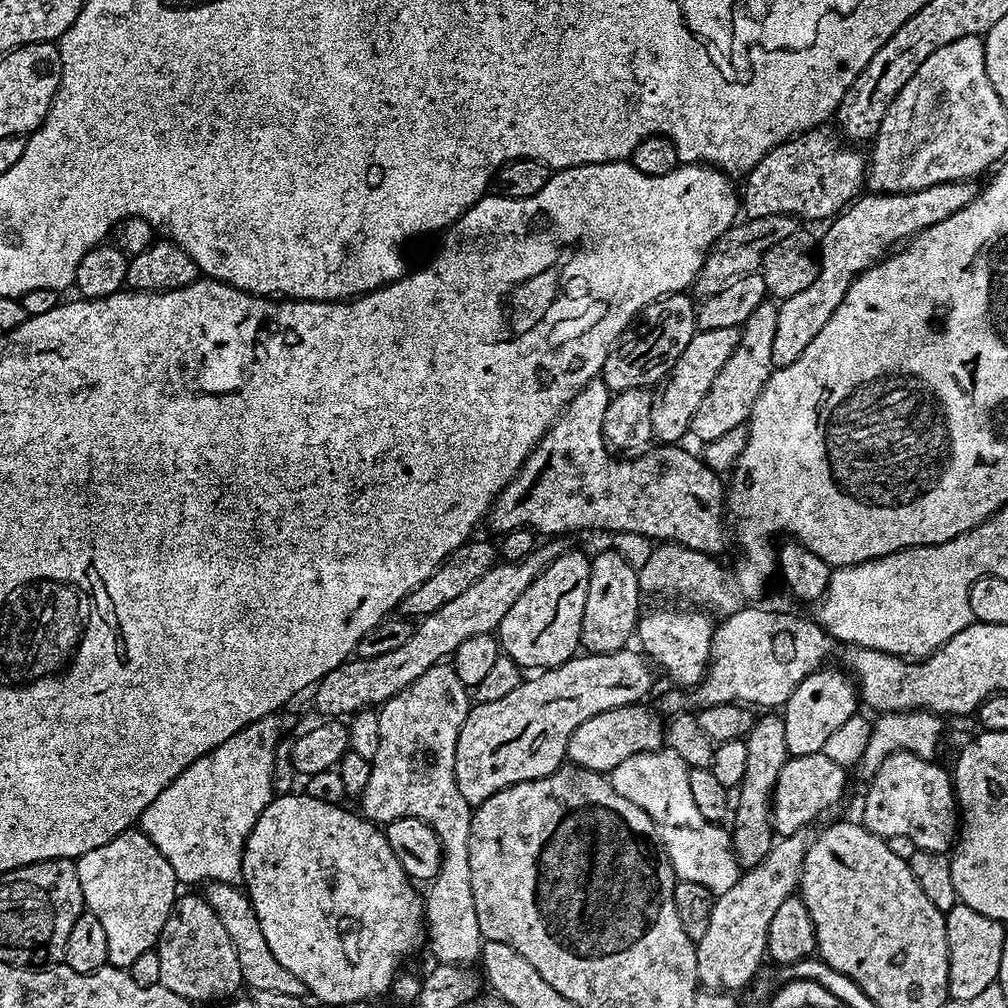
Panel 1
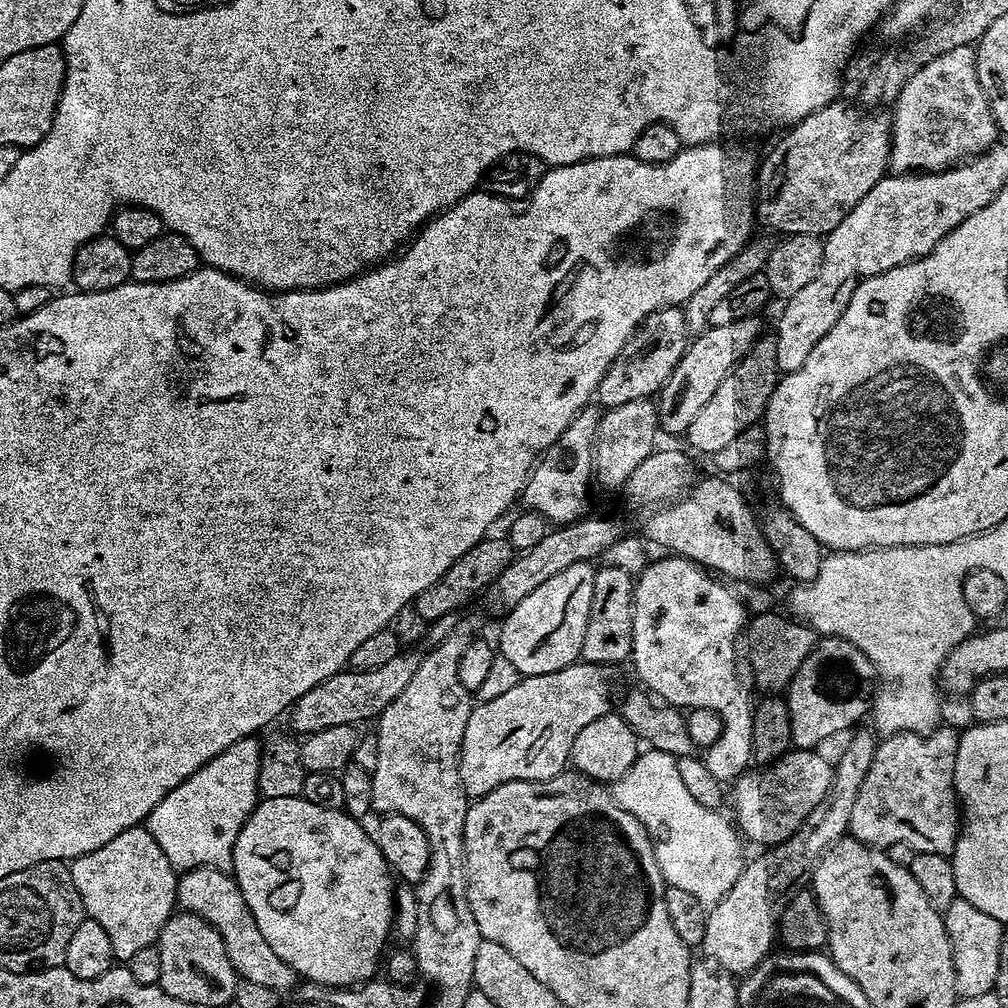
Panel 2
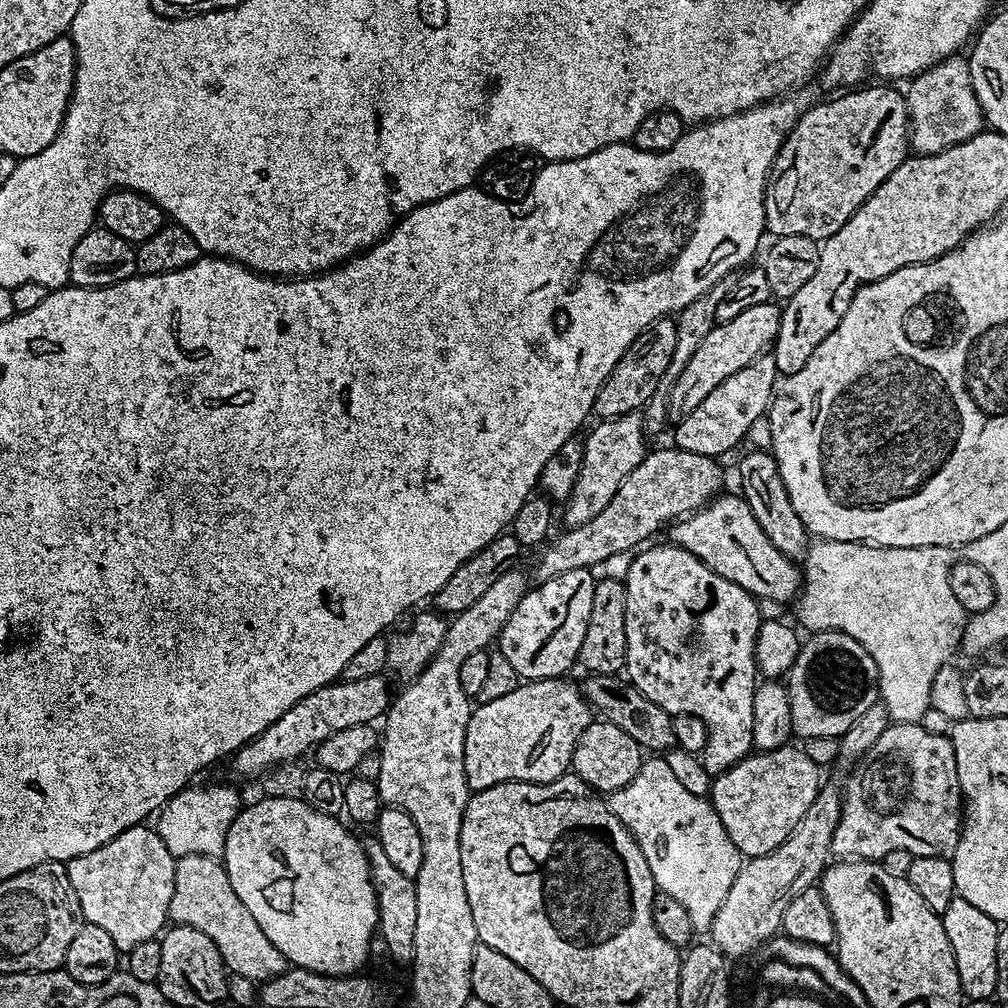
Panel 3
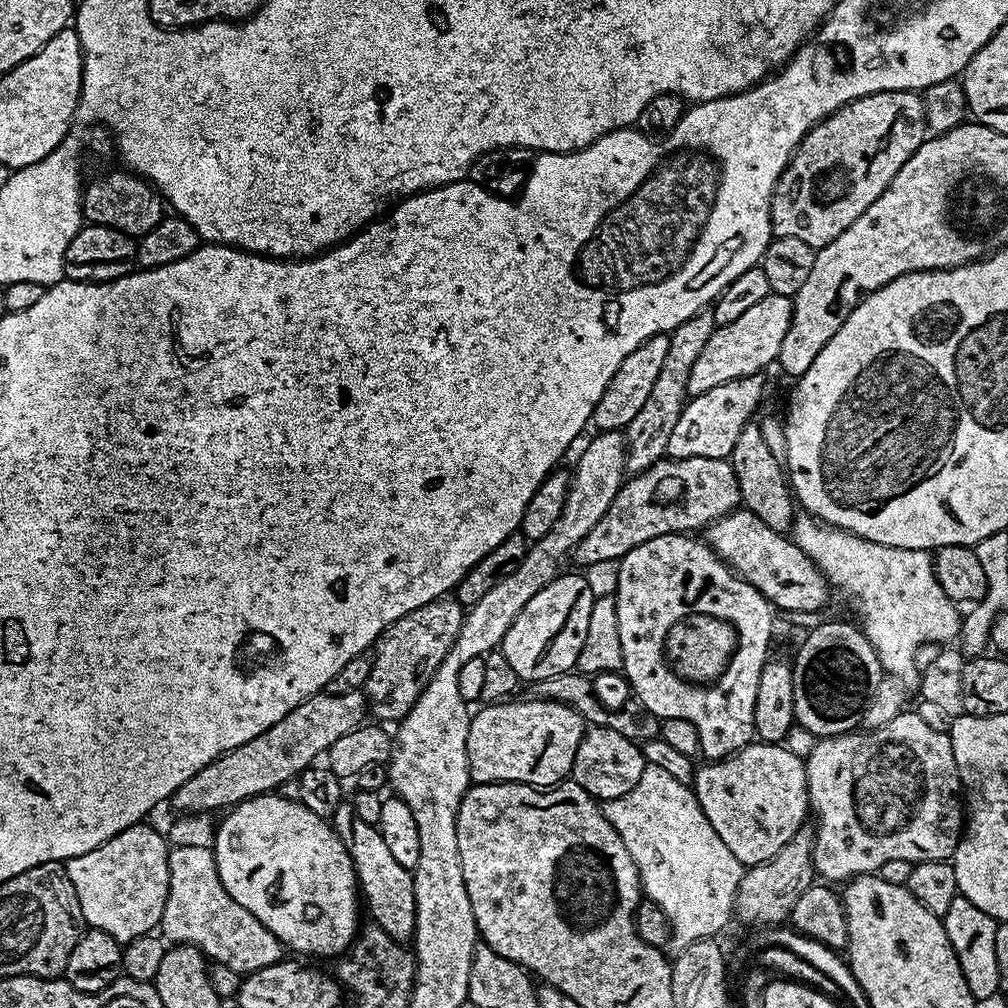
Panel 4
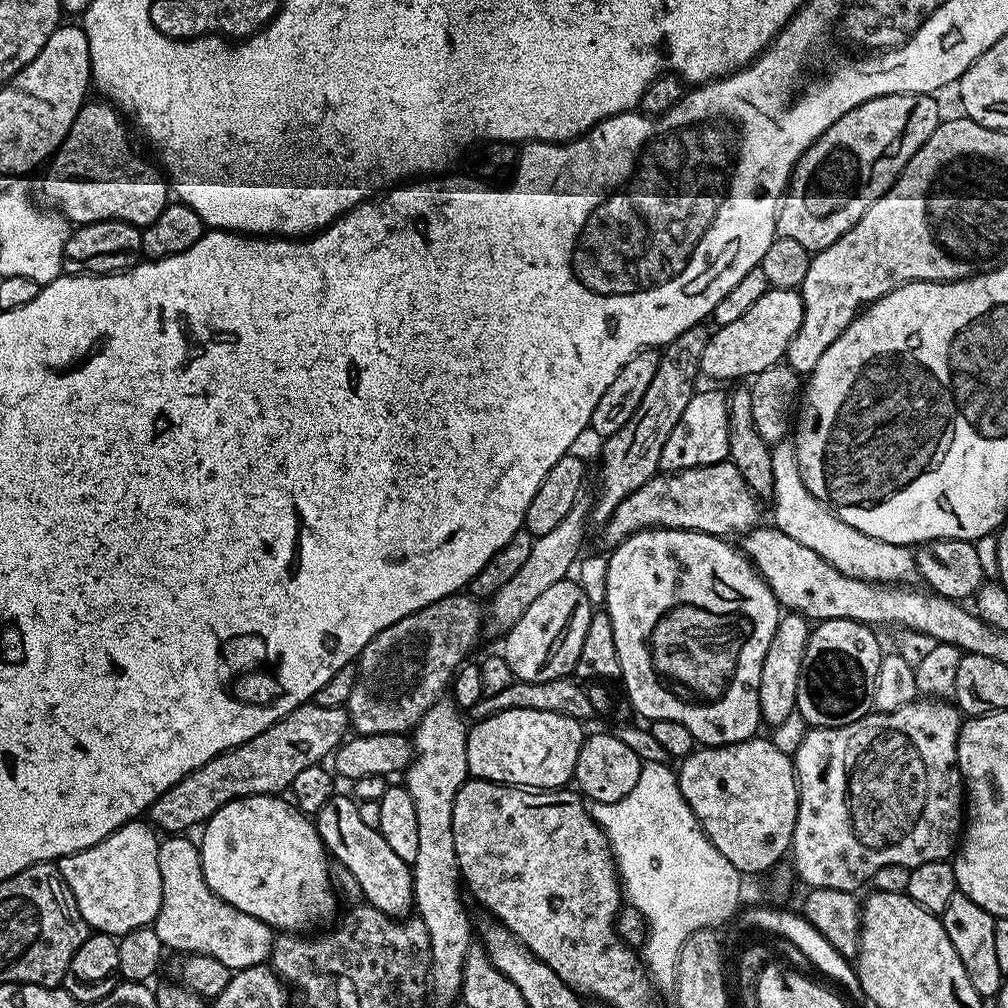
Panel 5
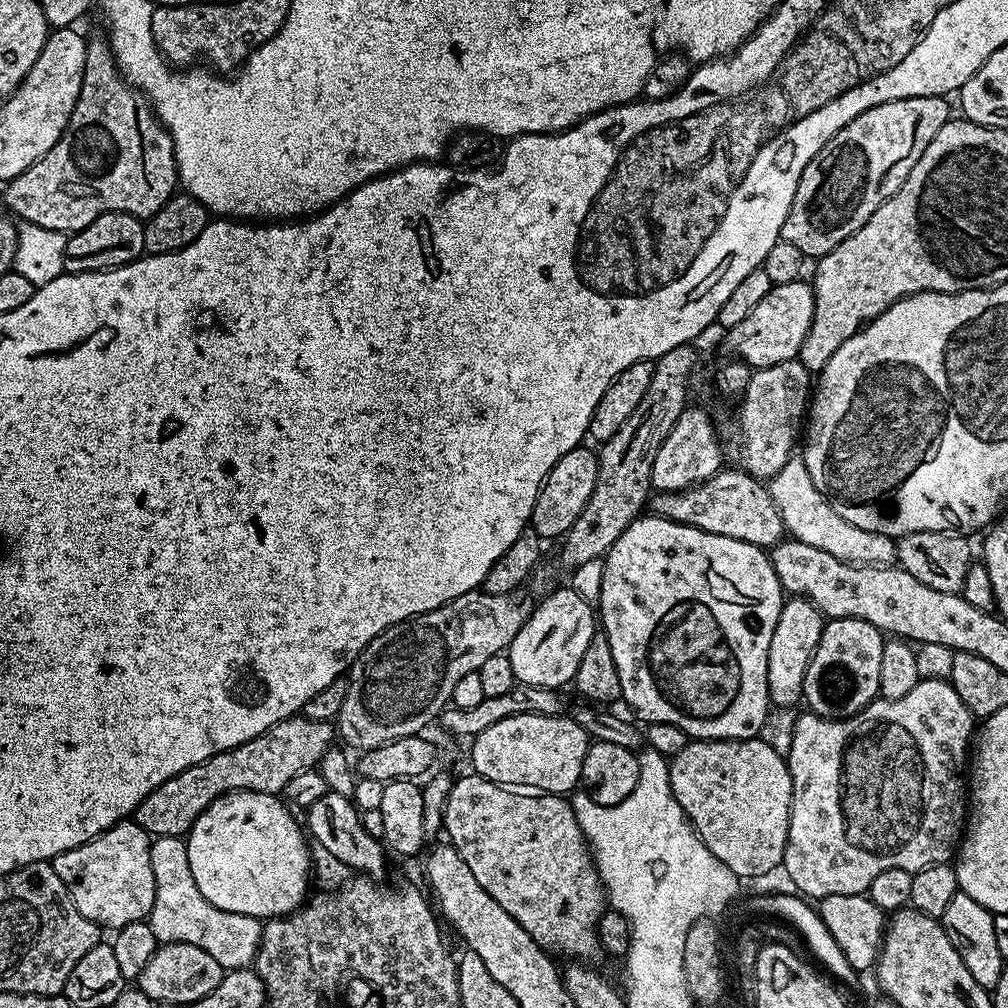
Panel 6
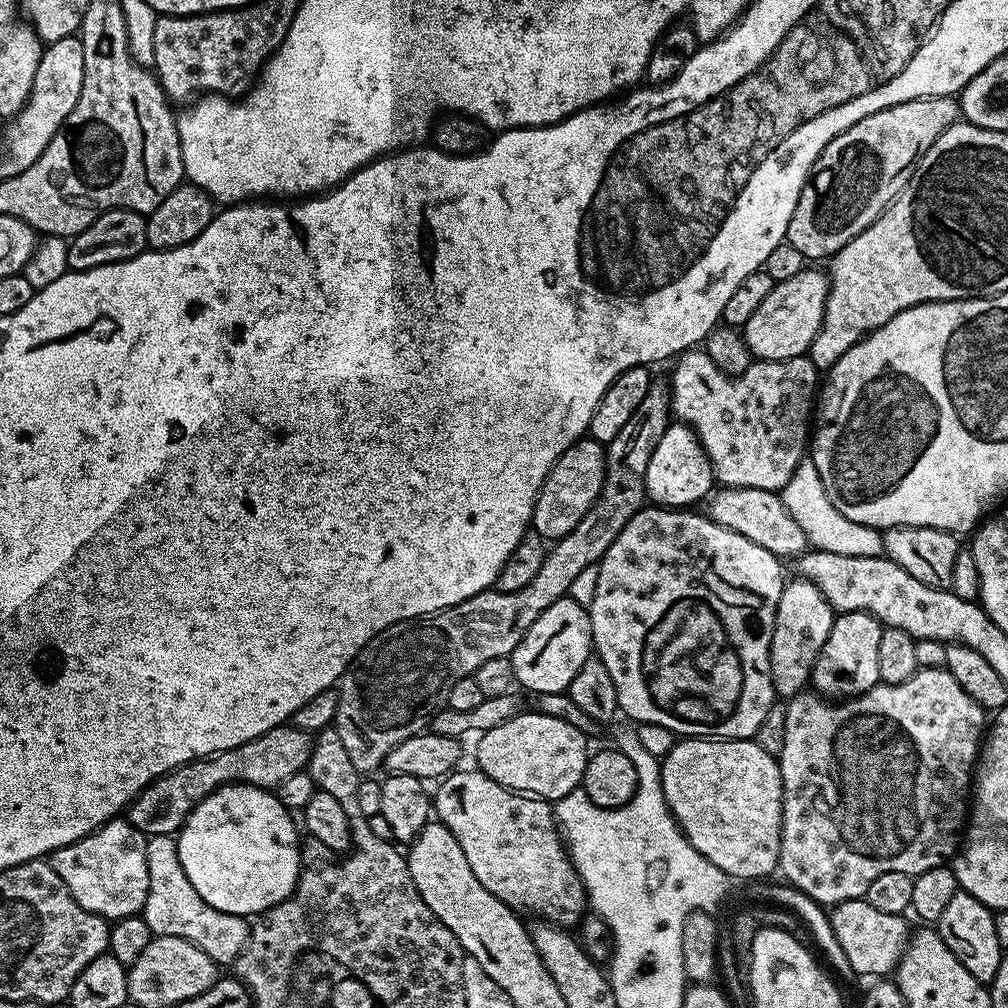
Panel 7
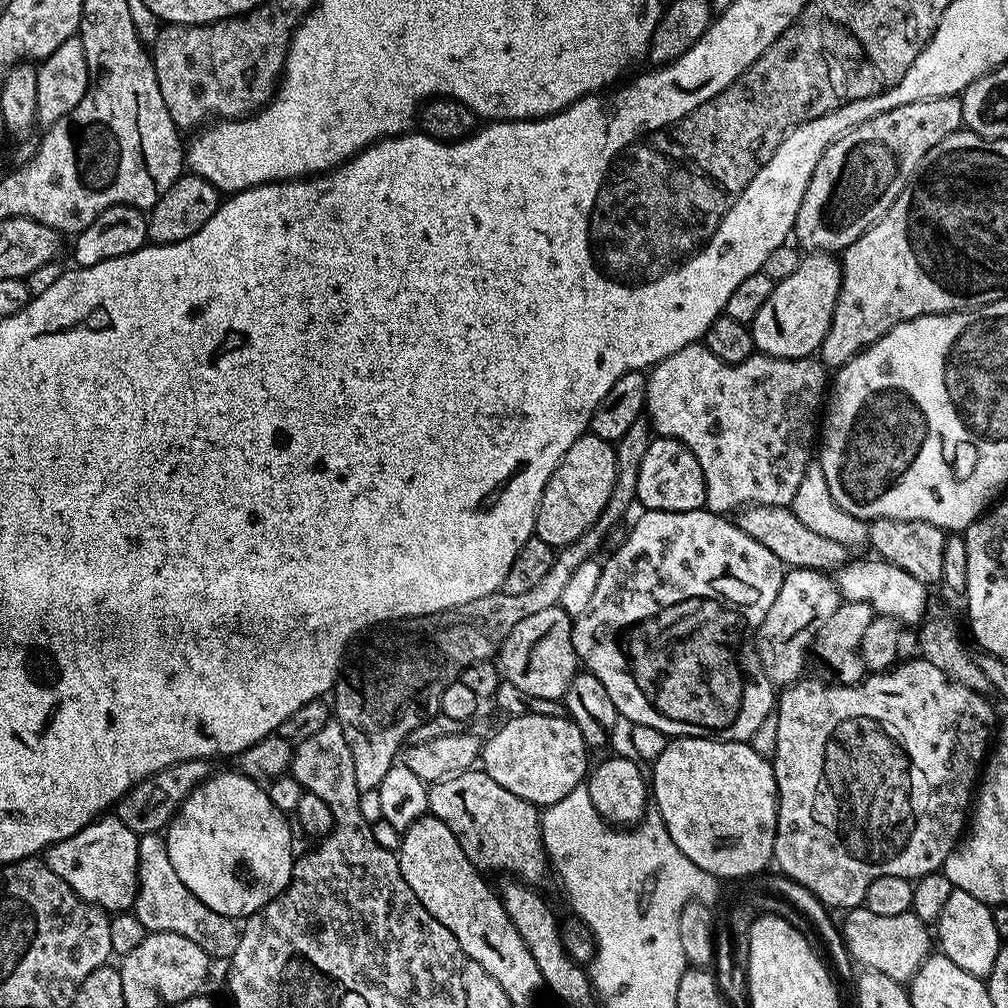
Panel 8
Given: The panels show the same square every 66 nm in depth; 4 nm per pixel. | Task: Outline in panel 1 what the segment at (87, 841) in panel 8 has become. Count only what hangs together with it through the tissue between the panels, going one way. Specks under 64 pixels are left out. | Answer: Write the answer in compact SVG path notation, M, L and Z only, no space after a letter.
M139 830L123 832L110 842L82 854L76 860L76 869L85 909L92 912L106 930L108 964L126 970L140 955L153 951L160 941L162 926L166 926L166 918L170 918L170 910L175 906L178 895L178 881L174 870L170 862L162 858L158 846L154 846L154 842L150 842L150 838L146 838Z

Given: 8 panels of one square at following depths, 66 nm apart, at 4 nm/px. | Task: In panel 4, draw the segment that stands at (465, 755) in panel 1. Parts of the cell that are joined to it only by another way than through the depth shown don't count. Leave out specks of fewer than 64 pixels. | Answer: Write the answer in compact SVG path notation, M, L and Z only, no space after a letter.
M509 699L481 707L468 731L468 779L472 784L515 782L551 788L571 773L586 721L573 708L553 700Z

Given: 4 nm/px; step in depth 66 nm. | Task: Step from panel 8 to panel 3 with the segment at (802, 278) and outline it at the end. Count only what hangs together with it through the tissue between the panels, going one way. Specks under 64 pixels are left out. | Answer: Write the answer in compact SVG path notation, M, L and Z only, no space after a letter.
M776 302L759 304L750 306L750 310L742 310L742 314L738 314L738 318L730 318L713 326L710 334L706 334L706 338L702 338L698 350L694 350L694 354L690 354L690 358L686 362L686 370L682 370L682 374L678 374L678 378L670 390L668 395L669 421L684 420L686 414L690 414L690 410L695 410L698 402L704 401L706 394L710 394L710 390L714 390L714 386L726 382L726 378L730 378L730 374L738 374L738 370L742 370L742 366L746 366L761 354L767 353L778 334L781 311L781 305Z

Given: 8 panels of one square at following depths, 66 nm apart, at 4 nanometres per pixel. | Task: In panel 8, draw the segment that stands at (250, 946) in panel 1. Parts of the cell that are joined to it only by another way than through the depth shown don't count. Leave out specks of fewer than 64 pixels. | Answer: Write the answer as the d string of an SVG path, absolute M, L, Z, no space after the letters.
M160 834L141 836L138 846L138 883L136 886L136 903L134 911L142 926L148 932L173 932L198 942L209 957L224 956L230 958L240 941L240 928L237 921L230 916L223 916L210 906L206 906L178 878L165 837Z

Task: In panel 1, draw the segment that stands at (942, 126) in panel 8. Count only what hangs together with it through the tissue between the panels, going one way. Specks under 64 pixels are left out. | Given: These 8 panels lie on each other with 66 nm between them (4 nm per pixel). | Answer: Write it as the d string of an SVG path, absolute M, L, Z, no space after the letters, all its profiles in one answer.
M820 130L815 134L801 134L799 136L794 136L792 139L785 142L785 144L778 145L777 148L772 148L766 155L758 161L752 168L748 169L746 175L743 177L744 188L742 184L742 212L748 220L753 220L754 218L766 218L767 216L795 216L797 218L803 218L803 216L808 216L816 208L816 216L823 222L831 221L833 218L840 215L849 204L853 203L861 195L862 189L866 184L866 156L860 152L855 152L855 147L849 146L847 143L842 142L841 137L837 135L835 131L824 132L828 130Z

